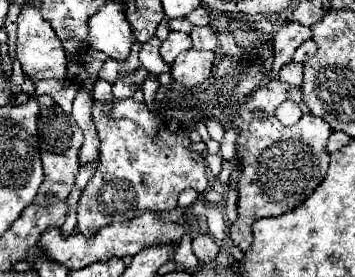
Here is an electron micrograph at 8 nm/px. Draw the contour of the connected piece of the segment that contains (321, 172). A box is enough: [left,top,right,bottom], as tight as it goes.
[230,80,330,252]

